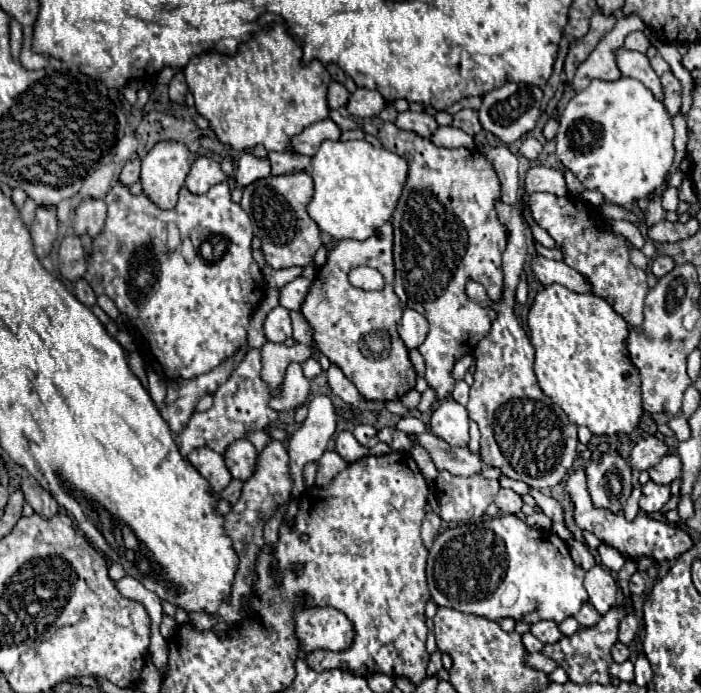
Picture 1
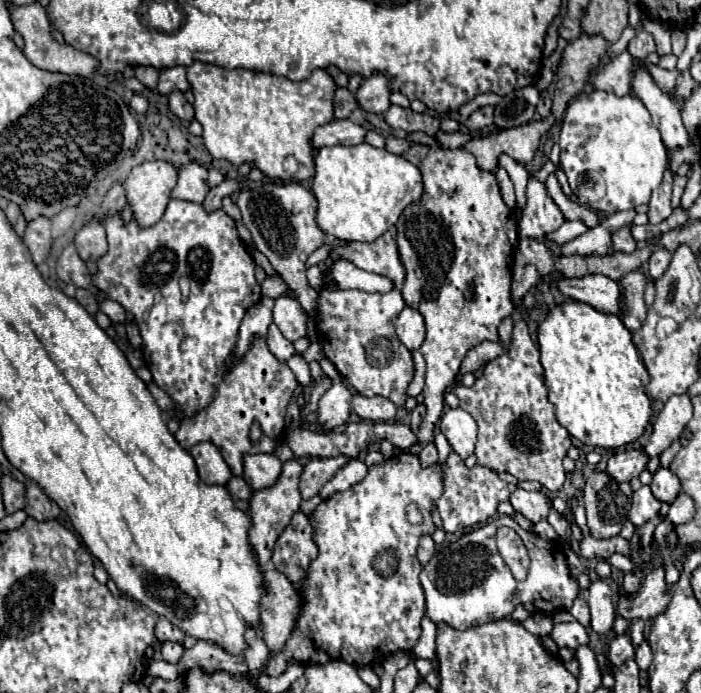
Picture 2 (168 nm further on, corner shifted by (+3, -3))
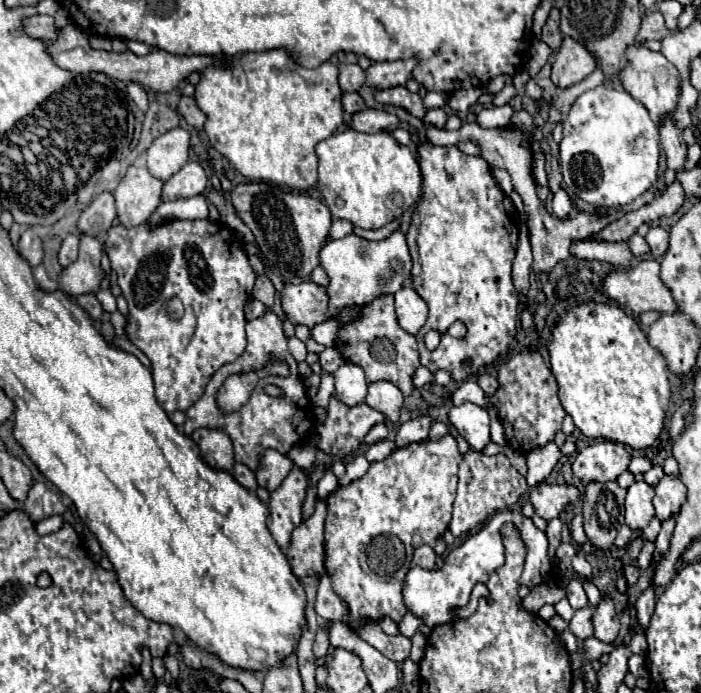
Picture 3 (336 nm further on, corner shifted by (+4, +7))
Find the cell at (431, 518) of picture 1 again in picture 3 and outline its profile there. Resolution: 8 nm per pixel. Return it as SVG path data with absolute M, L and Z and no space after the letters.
M420 546L420 548L416 548L412 562L424 570L434 570L436 568L436 554L430 546Z

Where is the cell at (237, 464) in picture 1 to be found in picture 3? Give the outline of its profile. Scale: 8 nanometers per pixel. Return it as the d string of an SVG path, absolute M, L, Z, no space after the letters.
M266 450L260 462L260 468L256 470L256 480L262 488L266 488L268 492L274 492L282 484L282 480L290 474L292 468L294 468L294 462L288 456L276 450Z

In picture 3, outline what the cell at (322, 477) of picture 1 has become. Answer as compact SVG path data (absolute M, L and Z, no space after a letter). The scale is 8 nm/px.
M356 456L356 458L348 460L346 476L340 480L340 486L346 486L346 484L350 484L354 480L360 480L368 472L368 466L370 466L370 462L364 456Z

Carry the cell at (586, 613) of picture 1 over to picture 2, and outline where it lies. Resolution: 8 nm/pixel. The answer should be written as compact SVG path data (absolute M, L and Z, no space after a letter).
M581 596L575 600L575 604L573 604L573 608L571 608L571 614L573 614L573 618L575 618L579 624L583 624L585 628L591 624L589 606L587 606L587 602L585 602Z

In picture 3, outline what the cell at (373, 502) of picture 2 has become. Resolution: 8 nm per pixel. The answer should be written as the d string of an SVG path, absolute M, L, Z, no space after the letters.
M452 434L436 442L414 442L370 464L370 470L360 480L330 494L324 566L332 588L350 606L352 626L384 616L400 622L408 612L402 600L402 586L412 554L420 544L436 544L446 532L452 520L460 458L462 454Z

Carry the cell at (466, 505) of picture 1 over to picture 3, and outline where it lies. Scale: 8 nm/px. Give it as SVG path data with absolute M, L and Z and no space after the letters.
M468 452L460 464L460 482L458 494L454 500L454 512L450 522L450 532L460 538L484 524L492 514L500 510L508 510L520 502L520 498L528 492L528 484L524 476L510 464L504 454L486 456L482 452Z

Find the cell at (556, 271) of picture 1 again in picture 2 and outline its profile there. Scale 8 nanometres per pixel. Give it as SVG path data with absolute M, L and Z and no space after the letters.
M583 276L583 278L553 278L553 284L565 296L585 302L601 312L619 314L619 284L607 276Z

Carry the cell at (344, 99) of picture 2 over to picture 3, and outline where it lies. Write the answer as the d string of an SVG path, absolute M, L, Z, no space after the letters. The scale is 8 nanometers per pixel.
M350 92L350 94L344 94L342 96L342 106L344 106L344 112L348 112L350 116L360 112L360 110L366 110L366 104L364 100L360 98L358 92Z

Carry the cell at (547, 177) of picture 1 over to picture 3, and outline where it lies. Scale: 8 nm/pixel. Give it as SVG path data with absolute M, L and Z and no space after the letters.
M634 234L634 236L628 240L628 246L630 246L630 250L632 250L636 256L642 256L642 254L650 252L648 242L646 242L646 240L644 240L640 234Z

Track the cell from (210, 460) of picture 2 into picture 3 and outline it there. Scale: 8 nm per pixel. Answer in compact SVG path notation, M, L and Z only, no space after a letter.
M198 428L192 432L194 442L198 444L202 458L212 468L232 470L234 466L234 452L232 442L222 430L210 430L210 428Z

